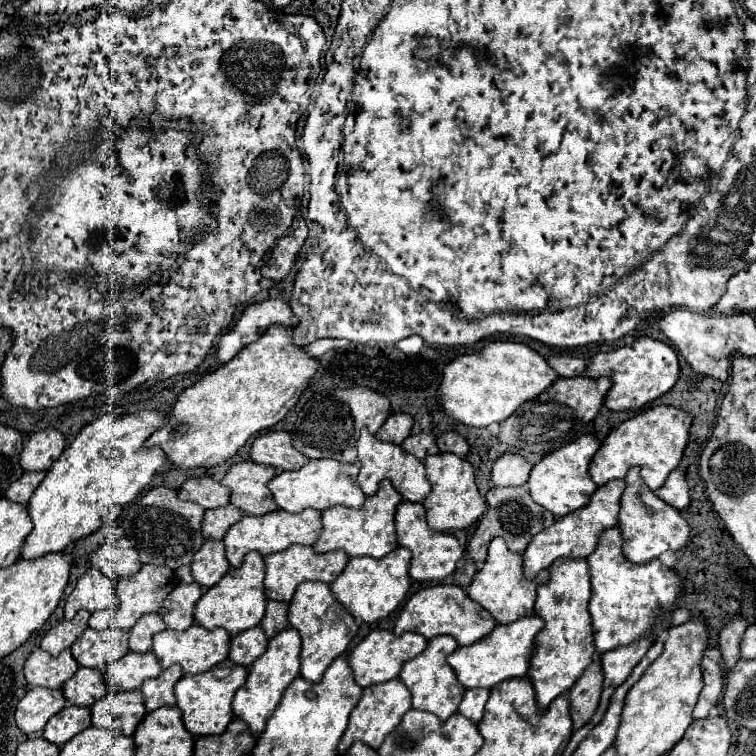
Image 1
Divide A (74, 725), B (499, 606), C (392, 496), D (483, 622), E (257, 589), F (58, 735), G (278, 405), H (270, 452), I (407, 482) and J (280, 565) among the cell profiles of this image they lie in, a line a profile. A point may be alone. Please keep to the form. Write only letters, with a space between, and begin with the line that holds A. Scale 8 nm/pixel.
A F
B
C
D
E
G
H
I
J

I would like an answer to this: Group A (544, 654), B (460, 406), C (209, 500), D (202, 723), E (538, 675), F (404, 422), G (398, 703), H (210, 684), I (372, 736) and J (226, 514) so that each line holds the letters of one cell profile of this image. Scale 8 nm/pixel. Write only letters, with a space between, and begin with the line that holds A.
A E
B
C
D H
F
G I
J

